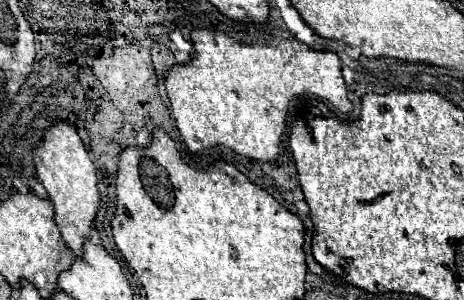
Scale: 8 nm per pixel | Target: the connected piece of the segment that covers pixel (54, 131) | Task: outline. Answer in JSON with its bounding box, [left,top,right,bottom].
[34,125,100,257]

